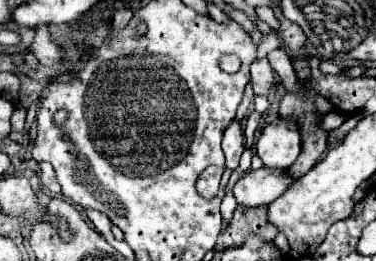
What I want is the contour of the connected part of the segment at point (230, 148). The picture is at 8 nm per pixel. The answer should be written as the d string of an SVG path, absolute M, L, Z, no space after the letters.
M238 120L230 122L230 126L224 130L224 140L222 140L222 150L226 154L226 166L234 170L238 166L238 160L244 150L244 130Z

